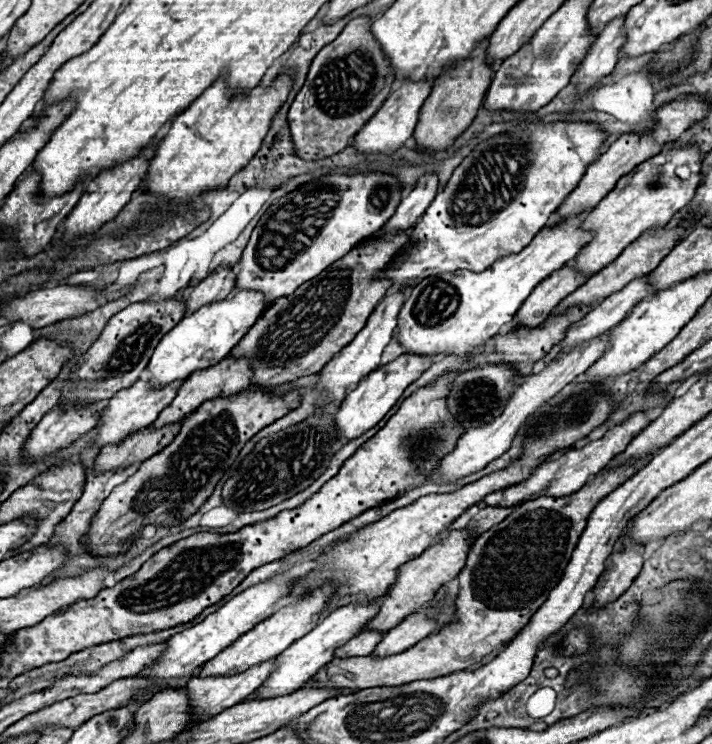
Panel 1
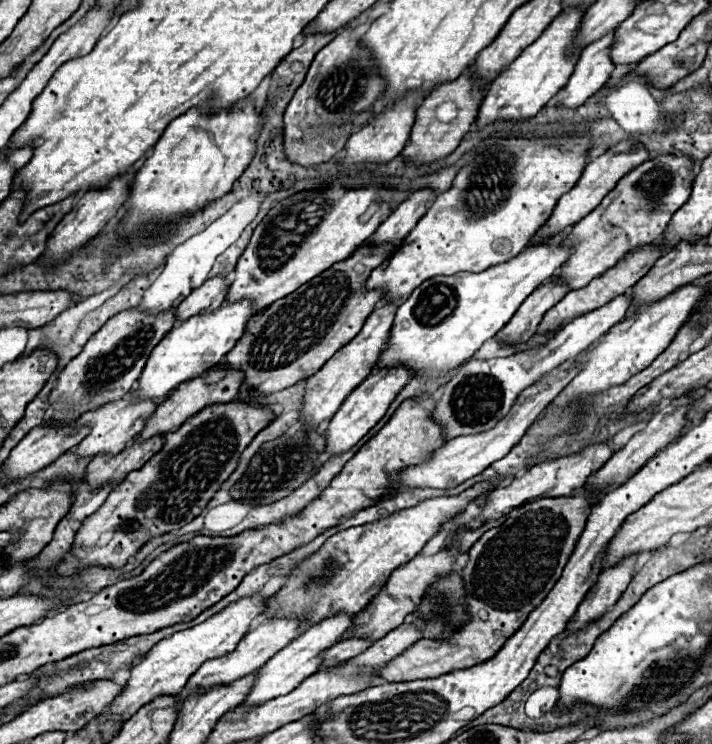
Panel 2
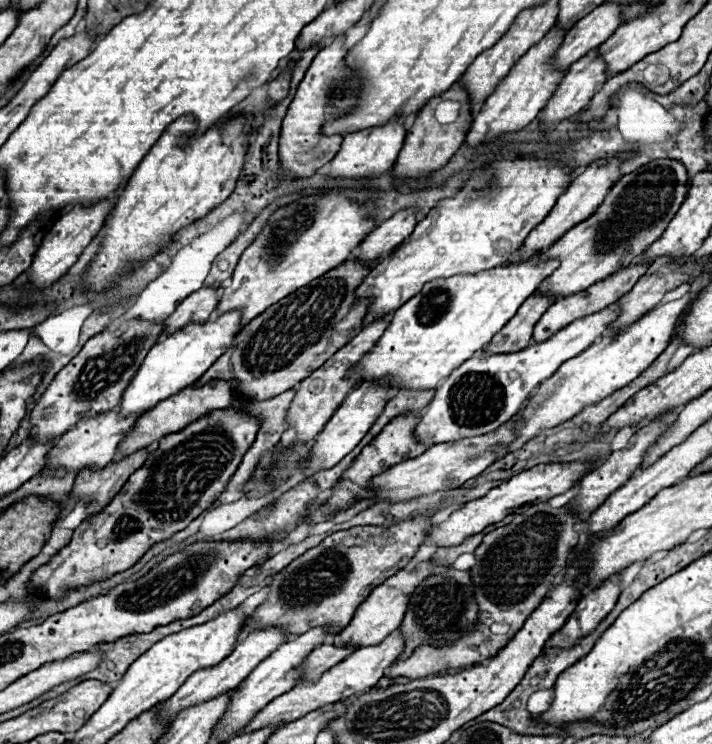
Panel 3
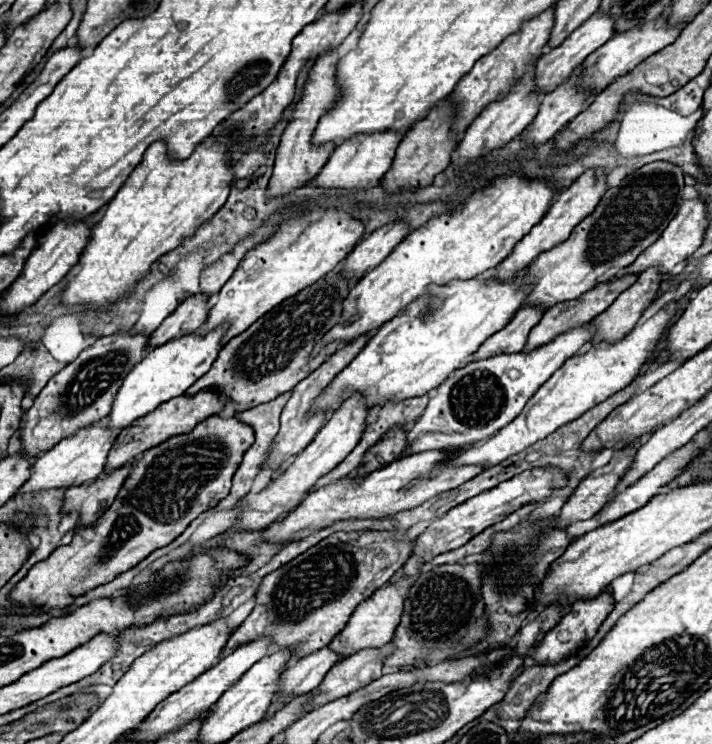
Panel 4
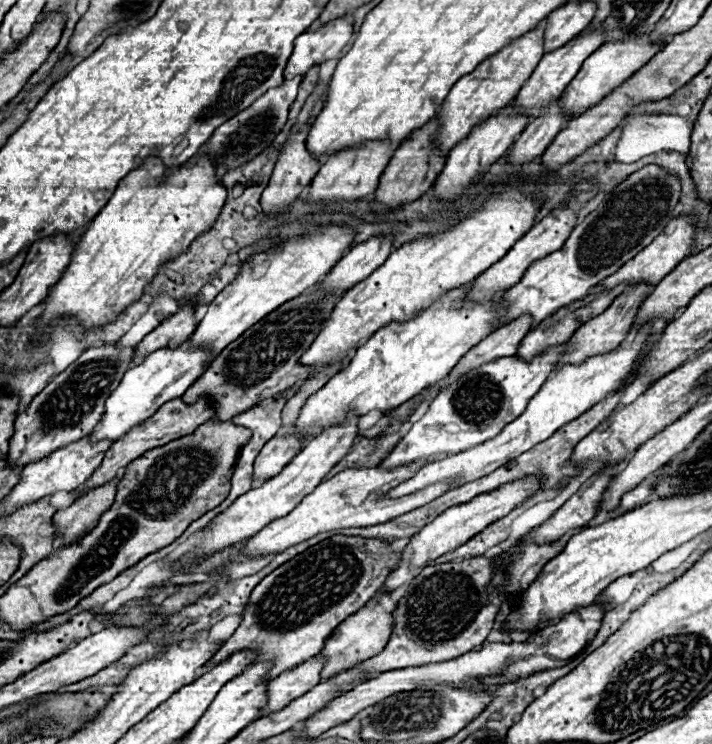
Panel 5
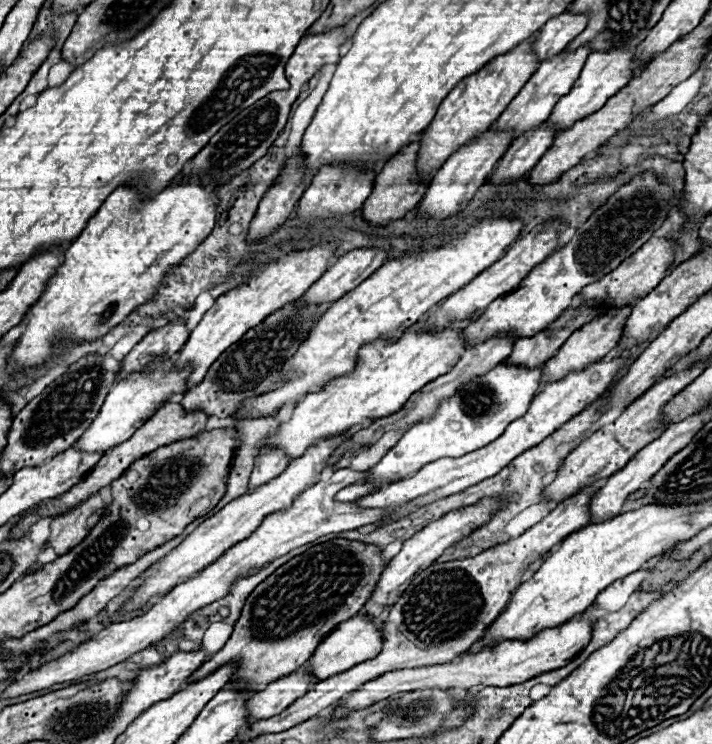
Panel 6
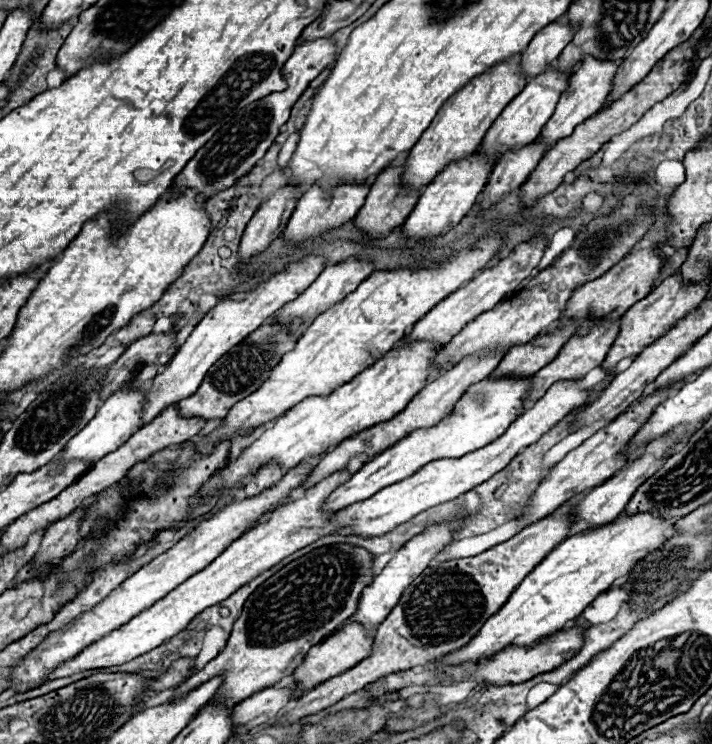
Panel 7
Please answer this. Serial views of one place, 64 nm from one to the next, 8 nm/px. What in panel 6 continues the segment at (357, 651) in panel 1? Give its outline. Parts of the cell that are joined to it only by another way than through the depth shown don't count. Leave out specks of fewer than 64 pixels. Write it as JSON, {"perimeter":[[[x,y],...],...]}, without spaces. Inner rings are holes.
{"perimeter":[[[308,666],[298,668],[290,676],[282,676],[282,680],[274,680],[274,684],[268,684],[266,690],[258,692],[248,702],[250,724],[282,712],[282,708],[288,708],[298,696],[308,692],[310,684],[316,684],[316,678]]]}

